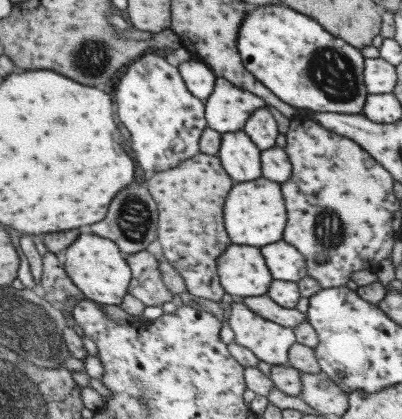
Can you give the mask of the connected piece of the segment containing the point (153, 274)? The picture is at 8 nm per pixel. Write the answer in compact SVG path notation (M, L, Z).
M139 251L125 256L130 269L130 282L127 294L138 299L143 305L161 306L172 301L172 293L162 282L156 257Z

